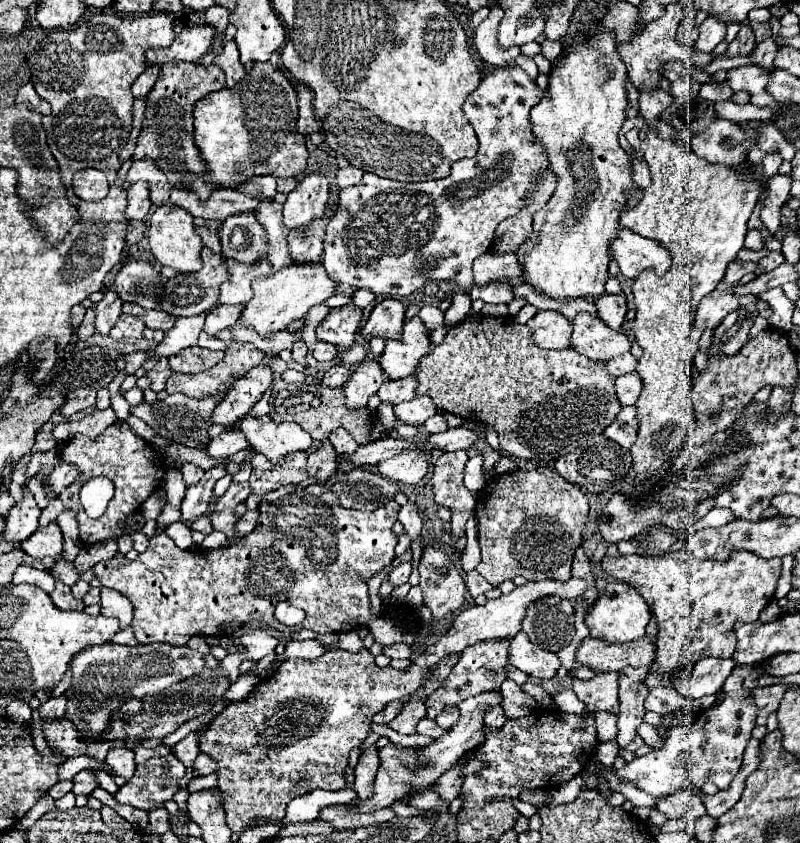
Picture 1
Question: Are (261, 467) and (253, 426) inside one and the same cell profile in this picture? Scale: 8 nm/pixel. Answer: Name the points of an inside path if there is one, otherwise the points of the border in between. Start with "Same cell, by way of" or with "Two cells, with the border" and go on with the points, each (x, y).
Two cells, with the border (249, 448), (253, 452), (261, 453), (266, 459), (275, 464), (282, 464), (289, 456), (299, 452), (307, 454)

